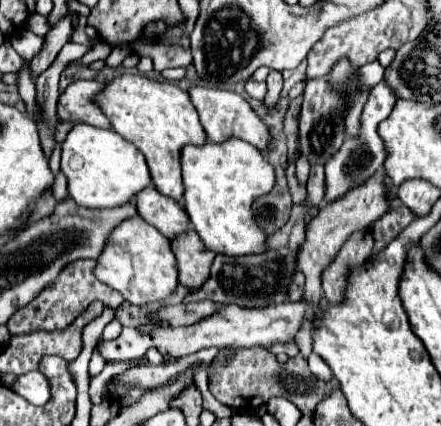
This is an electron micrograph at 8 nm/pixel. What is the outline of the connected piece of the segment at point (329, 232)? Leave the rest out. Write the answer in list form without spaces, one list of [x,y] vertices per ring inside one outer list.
[[[380,167],[374,177],[370,177],[368,181],[364,181],[364,185],[358,185],[354,189],[350,189],[348,193],[344,193],[342,197],[326,203],[324,207],[318,209],[318,213],[310,219],[310,223],[306,225],[306,237],[304,237],[304,243],[300,245],[298,249],[298,255],[296,255],[296,269],[302,271],[306,277],[308,277],[308,301],[312,303],[312,309],[308,311],[306,315],[306,323],[304,323],[304,329],[300,329],[300,333],[296,335],[296,345],[300,349],[300,355],[308,359],[308,355],[312,353],[312,347],[310,347],[310,333],[308,333],[308,325],[310,325],[310,317],[314,313],[314,307],[316,303],[320,301],[322,297],[322,285],[320,285],[320,273],[322,269],[330,263],[330,259],[340,251],[342,243],[348,239],[350,233],[358,231],[358,229],[364,229],[368,225],[372,225],[376,219],[380,219],[388,209],[388,201],[384,201],[384,189],[386,189],[386,175],[384,175],[384,169]]]

